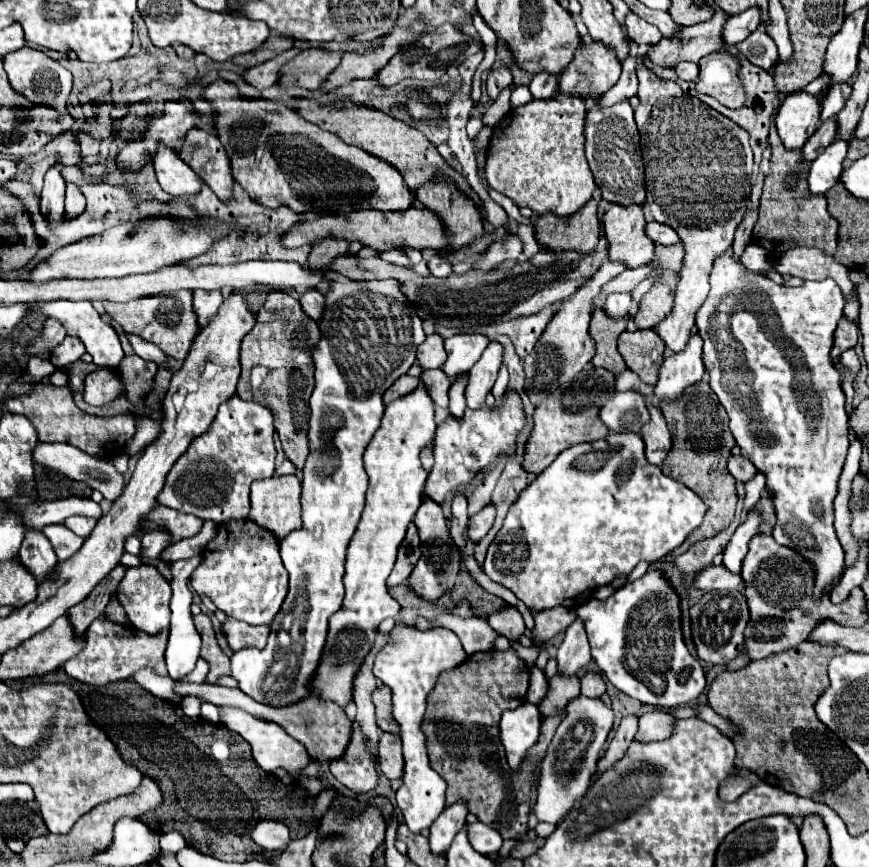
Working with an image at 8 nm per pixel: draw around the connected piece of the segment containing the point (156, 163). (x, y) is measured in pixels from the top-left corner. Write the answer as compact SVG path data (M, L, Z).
M161 146L153 160L153 168L161 188L169 196L183 198L201 192L203 180L175 152L169 152L169 148Z

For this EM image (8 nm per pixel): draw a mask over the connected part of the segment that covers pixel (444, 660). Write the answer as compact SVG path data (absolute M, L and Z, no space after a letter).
M395 624L393 632L389 634L389 644L377 654L373 672L377 678L391 688L393 692L393 718L399 724L401 744L403 744L403 758L405 758L405 772L403 784L397 790L397 806L403 812L405 824L411 832L421 832L429 828L433 820L445 808L445 780L435 774L429 766L425 736L421 732L421 720L425 714L425 700L427 694L433 690L439 672L455 668L465 658L465 652L459 644L459 638L447 628L431 628L427 632L419 632L415 628L407 628L403 624Z

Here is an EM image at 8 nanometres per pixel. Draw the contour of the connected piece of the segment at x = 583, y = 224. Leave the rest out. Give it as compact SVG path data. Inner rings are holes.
M591 198L569 218L557 218L551 212L539 216L535 220L535 238L539 246L547 250L577 250L581 254L595 250L601 234L597 202L597 198Z

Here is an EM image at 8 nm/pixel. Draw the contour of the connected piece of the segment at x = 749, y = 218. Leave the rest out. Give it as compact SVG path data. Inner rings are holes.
M757 208L749 210L745 214L745 218L741 220L741 224L737 226L737 232L735 232L735 242L733 242L733 256L739 260L739 254L741 250L745 250L745 246L751 242L751 234L753 234L753 226L757 222Z

